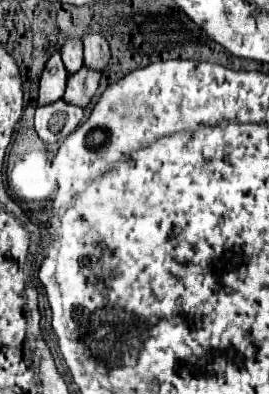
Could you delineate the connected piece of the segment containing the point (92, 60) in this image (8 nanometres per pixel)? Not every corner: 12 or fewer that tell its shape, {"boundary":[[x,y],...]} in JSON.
{"boundary":[[101,34],[83,38],[85,64],[103,70],[111,58]]}

